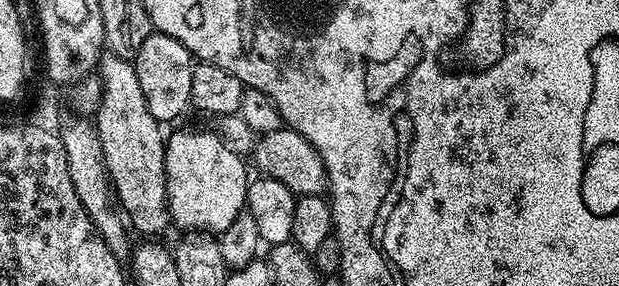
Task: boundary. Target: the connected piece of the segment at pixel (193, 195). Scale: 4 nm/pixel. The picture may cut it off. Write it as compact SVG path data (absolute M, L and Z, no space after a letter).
M182 129L179 131L179 133L174 133L171 135L169 134L168 140L166 141L166 207L170 211L170 220L173 222L173 224L176 226L179 225L179 230L182 231L205 231L211 235L221 235L222 232L228 227L228 223L232 223L232 219L236 219L236 215L238 213L243 212L245 203L246 203L246 187L248 184L248 176L246 177L246 165L244 162L241 161L240 158L237 157L236 154L233 153L232 150L229 149L228 146L225 145L224 142L221 141L220 138L217 137L214 133L201 133L198 129Z

